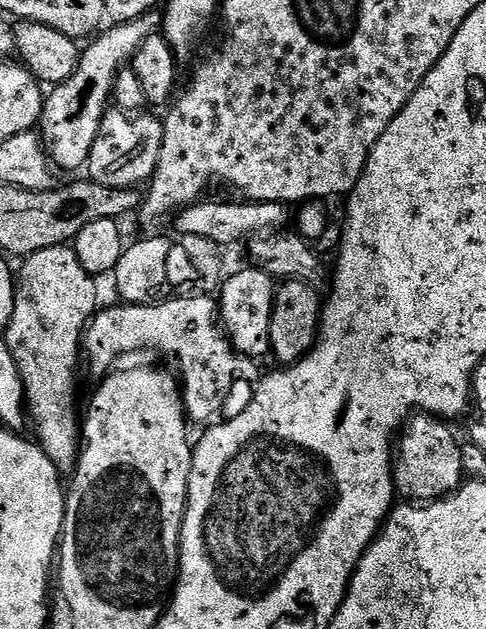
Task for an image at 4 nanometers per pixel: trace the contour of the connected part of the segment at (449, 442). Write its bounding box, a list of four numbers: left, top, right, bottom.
[393,413,463,503]

